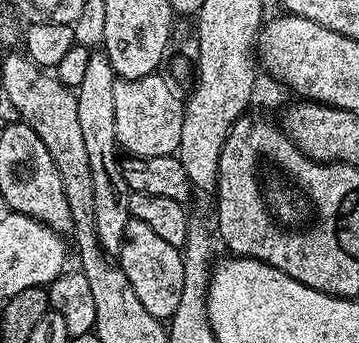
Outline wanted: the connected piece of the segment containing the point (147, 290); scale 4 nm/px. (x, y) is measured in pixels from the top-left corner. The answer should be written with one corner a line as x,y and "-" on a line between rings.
129,217
124,243
118,255
118,265
126,272
138,300
142,300
142,308
146,308
146,312
155,318
171,319
174,308
178,308
178,300
182,297
181,251
166,244
166,240
161,240
147,224
142,224
142,220

